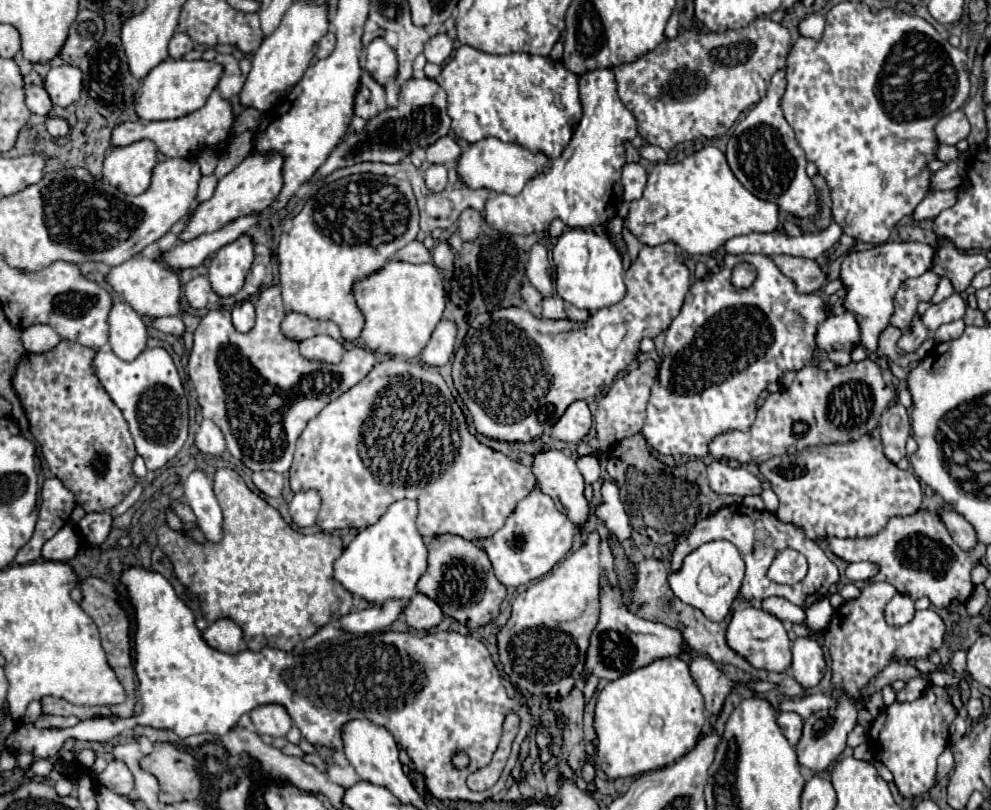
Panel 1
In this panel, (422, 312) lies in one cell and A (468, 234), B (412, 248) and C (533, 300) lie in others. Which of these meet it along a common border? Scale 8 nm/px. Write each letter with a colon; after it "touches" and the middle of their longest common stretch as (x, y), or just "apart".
A: apart
B: touches (411, 262)
C: apart

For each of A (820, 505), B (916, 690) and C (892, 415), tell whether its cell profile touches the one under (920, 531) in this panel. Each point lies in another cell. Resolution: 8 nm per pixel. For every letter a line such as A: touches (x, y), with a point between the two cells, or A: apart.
A: touches (876, 532)
B: apart
C: apart

